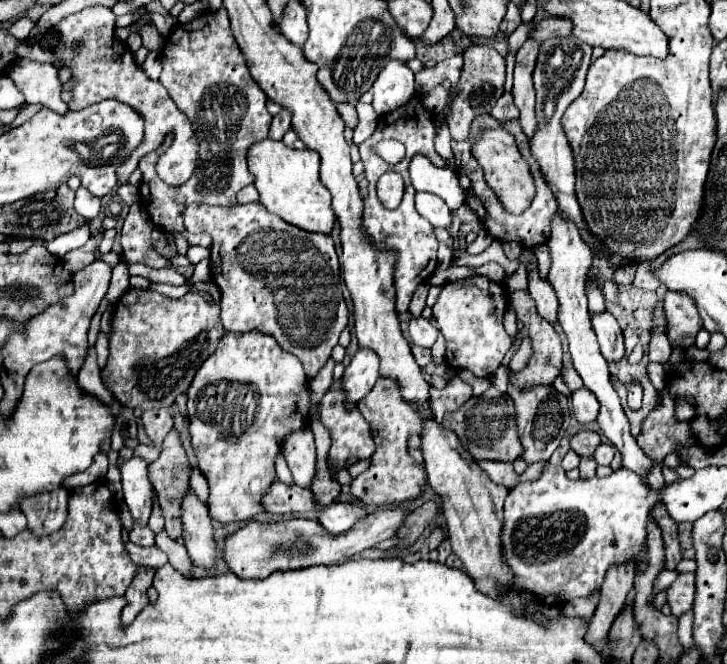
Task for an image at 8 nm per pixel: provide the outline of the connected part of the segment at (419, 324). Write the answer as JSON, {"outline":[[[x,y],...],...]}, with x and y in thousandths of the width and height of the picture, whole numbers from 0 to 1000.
{"outline":[[[568,477],[563,486],[563,508],[565,508],[568,520],[593,526],[596,517],[601,514],[601,495],[596,489],[590,489],[582,477],[576,477],[576,480]]]}

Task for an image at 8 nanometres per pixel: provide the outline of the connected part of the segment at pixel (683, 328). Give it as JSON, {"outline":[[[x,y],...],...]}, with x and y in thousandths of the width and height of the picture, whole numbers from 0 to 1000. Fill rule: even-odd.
{"outline":[[[917,438],[912,447],[915,474],[920,483],[920,511],[926,517],[937,514],[945,505],[959,505],[964,498],[964,480],[959,471],[959,459],[953,450],[942,447],[942,441]]]}

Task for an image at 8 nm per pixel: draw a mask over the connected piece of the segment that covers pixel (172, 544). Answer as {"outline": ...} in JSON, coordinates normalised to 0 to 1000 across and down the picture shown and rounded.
{"outline":[[[224,797],[221,803],[216,803],[213,812],[216,812],[216,824],[232,839],[232,848],[235,848],[243,860],[249,860],[254,869],[263,869],[263,845],[260,845],[257,827],[254,827],[249,818],[243,818],[241,812],[235,812],[235,809],[227,803],[227,797]]]}

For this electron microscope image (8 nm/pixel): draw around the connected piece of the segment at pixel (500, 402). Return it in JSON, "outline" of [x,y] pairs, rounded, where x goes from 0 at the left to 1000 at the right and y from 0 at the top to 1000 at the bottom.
{"outline":[[[670,595],[670,598],[648,598],[634,616],[615,622],[609,628],[609,643],[629,652],[637,673],[656,691],[673,691],[673,694],[708,694],[719,673],[711,658],[711,640],[708,640],[708,613],[703,598],[697,595]]]}

